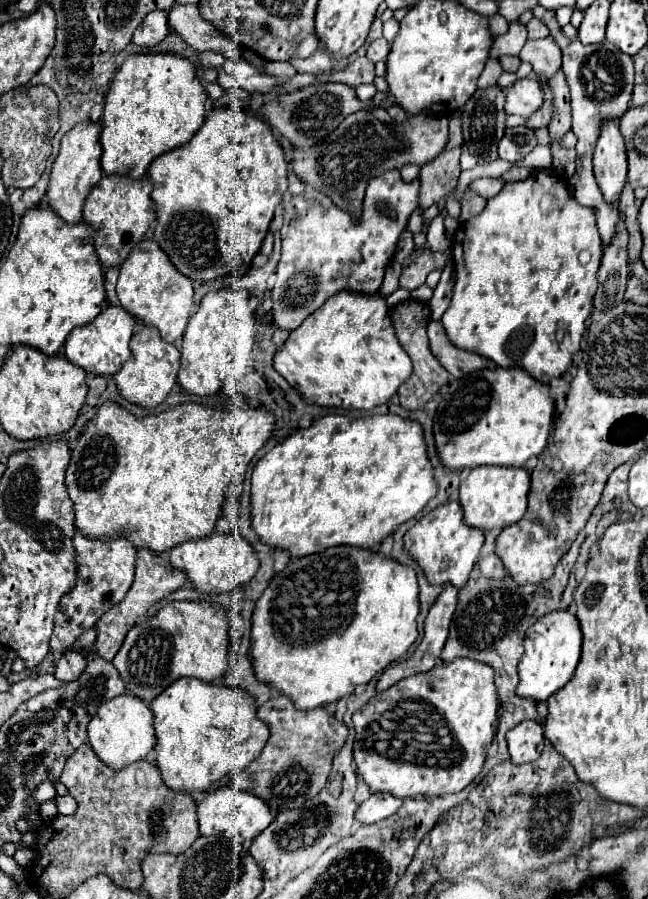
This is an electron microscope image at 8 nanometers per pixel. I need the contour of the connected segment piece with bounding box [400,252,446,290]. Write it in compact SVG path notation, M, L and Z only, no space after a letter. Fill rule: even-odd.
M424 252L410 266L406 266L402 270L400 286L406 288L406 290L418 288L418 286L422 286L426 282L426 278L432 270L442 270L444 264L446 264L446 256L432 254L432 252Z

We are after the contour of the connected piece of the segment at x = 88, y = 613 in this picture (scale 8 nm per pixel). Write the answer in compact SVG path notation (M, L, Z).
M80 530L72 536L74 548L78 552L78 584L60 600L60 610L54 616L54 632L50 638L50 650L64 652L72 648L74 640L88 628L96 626L100 616L126 596L126 590L134 582L136 546L126 538L96 540L84 536Z

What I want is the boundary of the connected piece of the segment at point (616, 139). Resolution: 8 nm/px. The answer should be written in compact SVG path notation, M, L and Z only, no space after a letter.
M608 120L602 126L602 134L594 150L594 176L606 202L618 204L622 188L628 182L626 170L628 170L628 160L626 160L624 138L618 130L618 122Z

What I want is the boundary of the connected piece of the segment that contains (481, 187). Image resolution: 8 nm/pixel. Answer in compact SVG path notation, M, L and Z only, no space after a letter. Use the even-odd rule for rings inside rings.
M478 178L478 180L474 180L470 190L480 194L484 200L490 200L492 196L496 196L502 190L502 186L504 186L504 182L500 178Z

